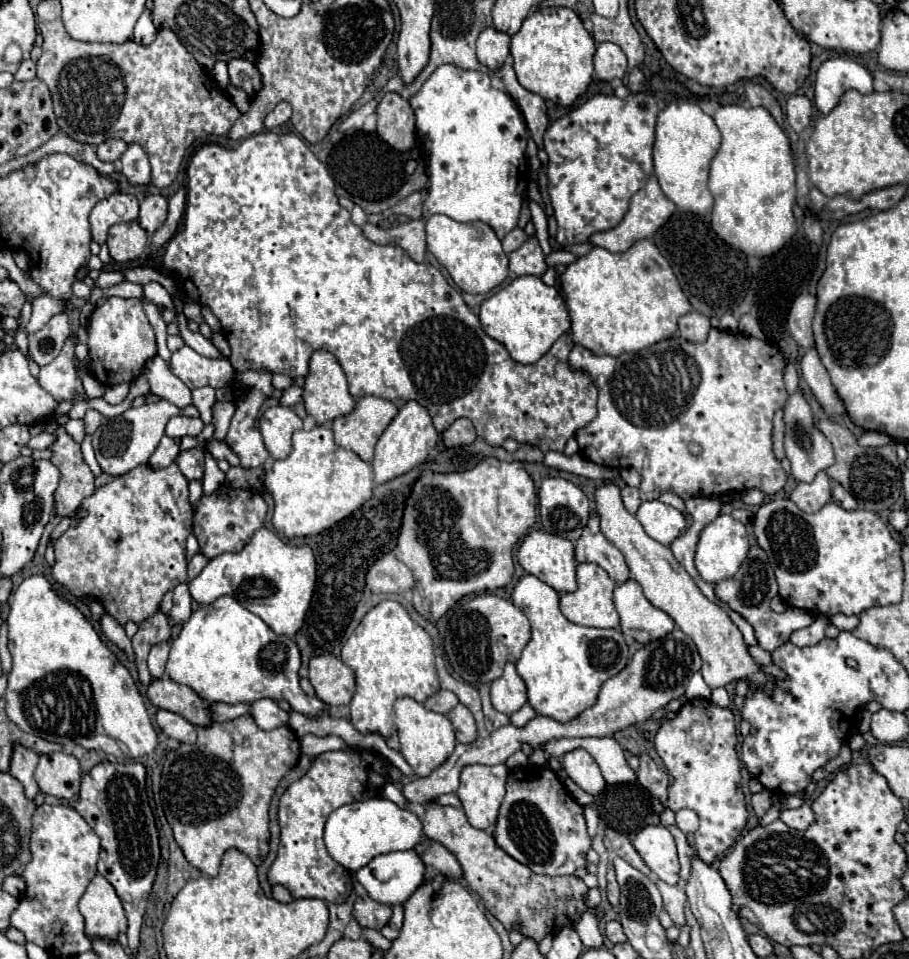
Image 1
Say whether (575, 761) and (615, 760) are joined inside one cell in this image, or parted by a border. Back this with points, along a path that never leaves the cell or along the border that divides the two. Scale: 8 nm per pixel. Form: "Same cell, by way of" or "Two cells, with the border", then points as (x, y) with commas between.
Two cells, with the border (561, 760), (567, 753), (575, 751), (575, 749), (585, 749), (599, 766), (607, 785)

